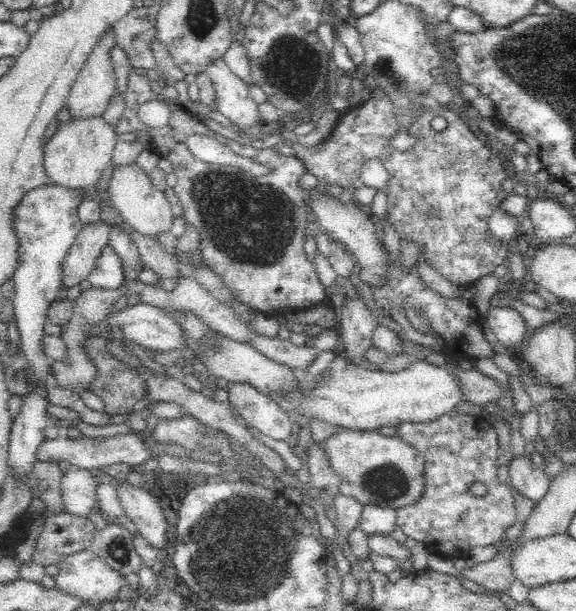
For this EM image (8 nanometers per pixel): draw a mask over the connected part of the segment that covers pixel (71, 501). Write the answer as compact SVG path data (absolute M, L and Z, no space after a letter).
M70 465L61 475L60 489L63 505L68 512L87 517L95 508L97 483L89 469Z

